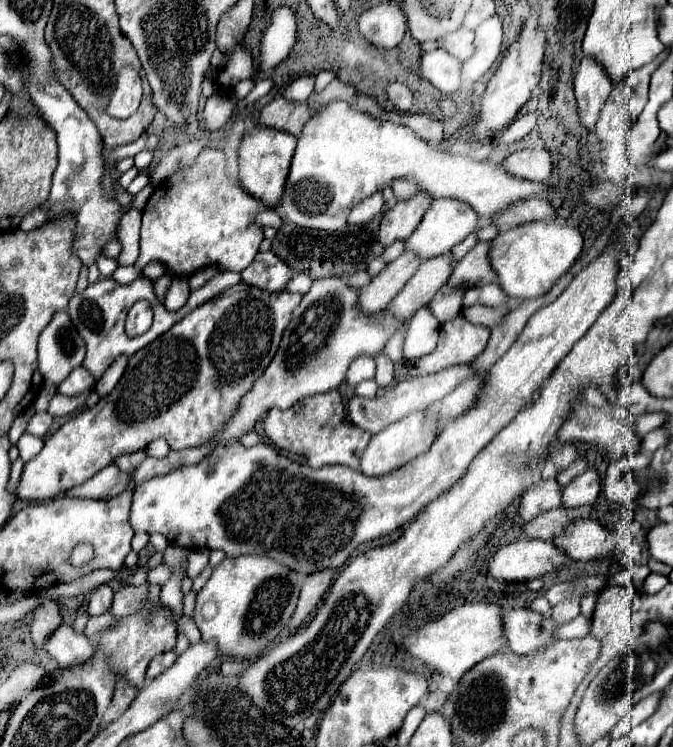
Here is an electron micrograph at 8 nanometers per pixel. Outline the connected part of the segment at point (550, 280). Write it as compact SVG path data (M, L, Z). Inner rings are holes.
M530 221L498 233L490 243L488 261L498 275L498 285L512 299L536 299L574 265L582 251L582 235L578 229L556 221Z

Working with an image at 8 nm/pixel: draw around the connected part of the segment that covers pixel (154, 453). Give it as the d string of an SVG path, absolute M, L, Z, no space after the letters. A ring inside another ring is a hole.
M156 439L152 441L146 448L146 453L150 457L162 458L170 451L170 447L165 439Z

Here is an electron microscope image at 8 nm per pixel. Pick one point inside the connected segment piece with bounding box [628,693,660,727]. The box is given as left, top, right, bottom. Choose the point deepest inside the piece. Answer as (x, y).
(643, 710)

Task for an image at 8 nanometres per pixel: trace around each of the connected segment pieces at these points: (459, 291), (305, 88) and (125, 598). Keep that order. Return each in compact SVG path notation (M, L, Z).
M444 285L436 295L434 299L430 301L430 311L436 315L436 319L440 323L452 319L460 309L462 309L462 301L464 301L464 291L462 287L448 287Z
M304 75L298 77L294 83L290 83L284 91L282 97L290 99L290 101L304 101L308 99L308 95L314 91L314 77L312 75Z
M148 583L144 585L138 585L138 587L122 587L120 591L114 593L114 599L112 599L112 607L110 607L110 615L114 617L124 617L128 613L136 613L142 609L142 603L146 599L146 593L148 593Z

